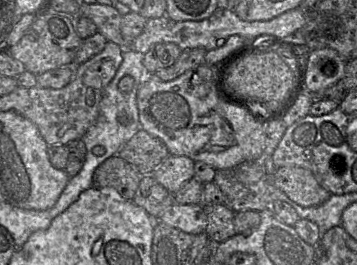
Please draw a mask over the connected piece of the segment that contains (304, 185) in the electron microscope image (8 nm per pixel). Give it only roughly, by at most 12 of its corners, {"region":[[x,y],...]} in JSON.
{"region":[[277,168],[270,182],[303,207],[331,196],[310,170]]}

